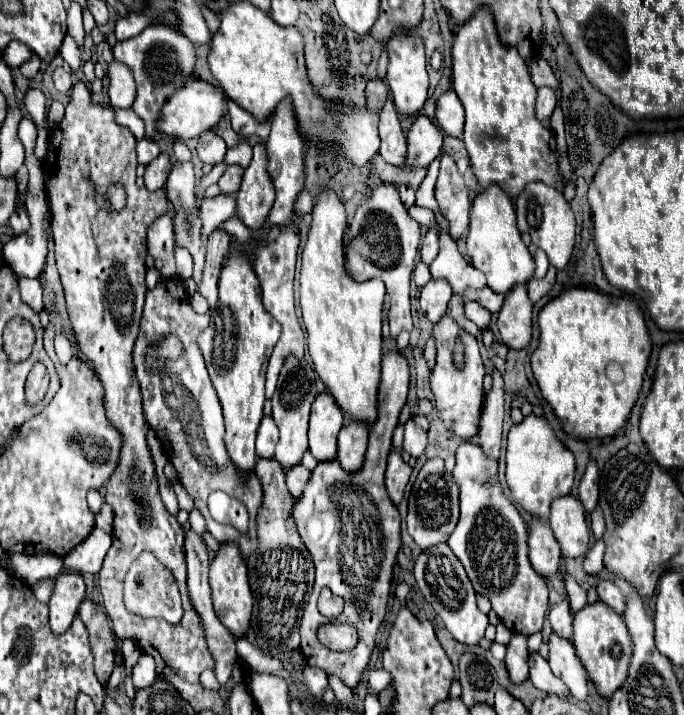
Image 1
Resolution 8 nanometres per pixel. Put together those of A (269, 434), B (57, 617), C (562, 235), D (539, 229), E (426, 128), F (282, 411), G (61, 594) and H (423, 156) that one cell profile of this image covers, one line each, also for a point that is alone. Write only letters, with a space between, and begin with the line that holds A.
A
B G
C D
E H
F

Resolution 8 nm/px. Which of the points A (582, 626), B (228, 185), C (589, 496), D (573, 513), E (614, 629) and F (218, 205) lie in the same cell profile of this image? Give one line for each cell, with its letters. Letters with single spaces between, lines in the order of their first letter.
A E
B
C
D
F

